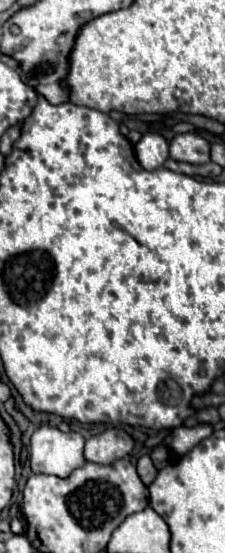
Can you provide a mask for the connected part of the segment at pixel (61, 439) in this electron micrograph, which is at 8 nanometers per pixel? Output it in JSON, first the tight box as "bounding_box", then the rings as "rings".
{"bounding_box":[29,426,85,478],"rings":[[[41,426],[33,432],[29,444],[29,462],[33,474],[51,474],[69,478],[73,470],[85,464],[85,438],[77,432],[61,432],[53,426]]]}

